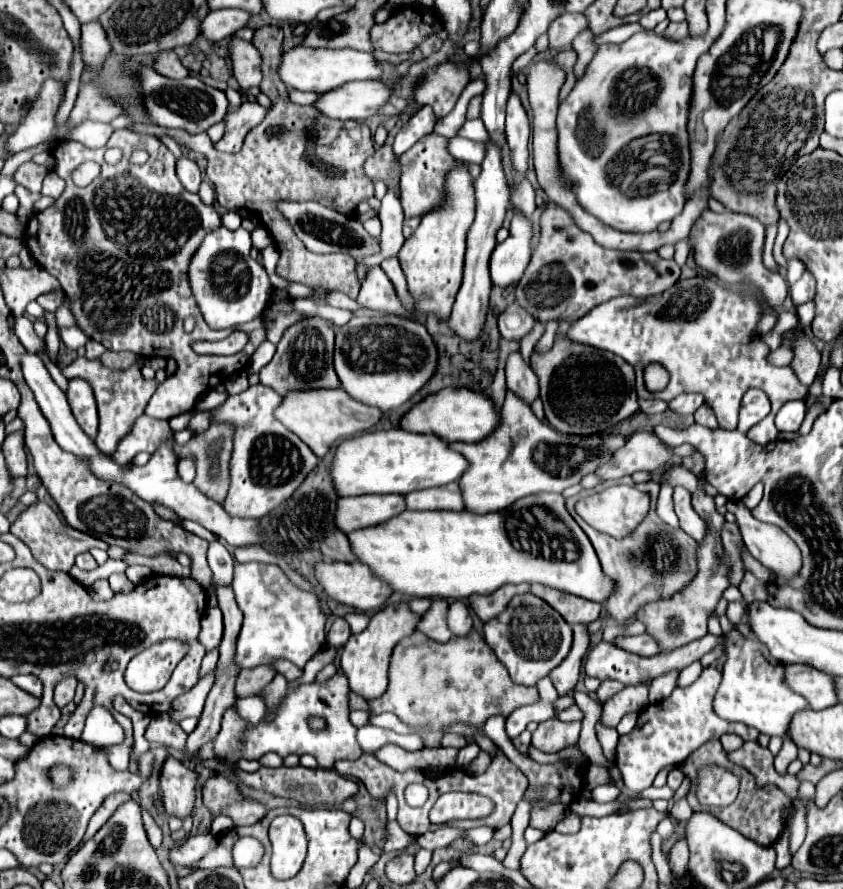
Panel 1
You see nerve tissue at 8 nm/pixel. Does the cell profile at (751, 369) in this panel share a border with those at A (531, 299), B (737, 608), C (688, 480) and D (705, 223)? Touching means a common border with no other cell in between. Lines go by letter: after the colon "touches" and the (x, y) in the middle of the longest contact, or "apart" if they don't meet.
A: touches (624, 295)
B: apart
C: apart
D: touches (727, 284)

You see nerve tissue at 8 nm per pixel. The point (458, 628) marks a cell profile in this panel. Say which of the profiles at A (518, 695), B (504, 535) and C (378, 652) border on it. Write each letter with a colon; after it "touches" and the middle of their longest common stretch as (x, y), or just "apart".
A: touches (462, 635)
B: touches (457, 600)
C: apart

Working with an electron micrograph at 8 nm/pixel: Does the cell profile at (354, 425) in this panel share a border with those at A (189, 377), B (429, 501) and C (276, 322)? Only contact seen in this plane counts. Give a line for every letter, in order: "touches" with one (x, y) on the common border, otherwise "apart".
A: apart
B: apart
C: apart

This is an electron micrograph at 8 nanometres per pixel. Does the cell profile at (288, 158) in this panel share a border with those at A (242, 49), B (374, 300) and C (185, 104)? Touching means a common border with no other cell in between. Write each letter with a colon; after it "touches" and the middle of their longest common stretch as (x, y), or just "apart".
A: touches (261, 61)
B: touches (359, 290)
C: touches (180, 128)

